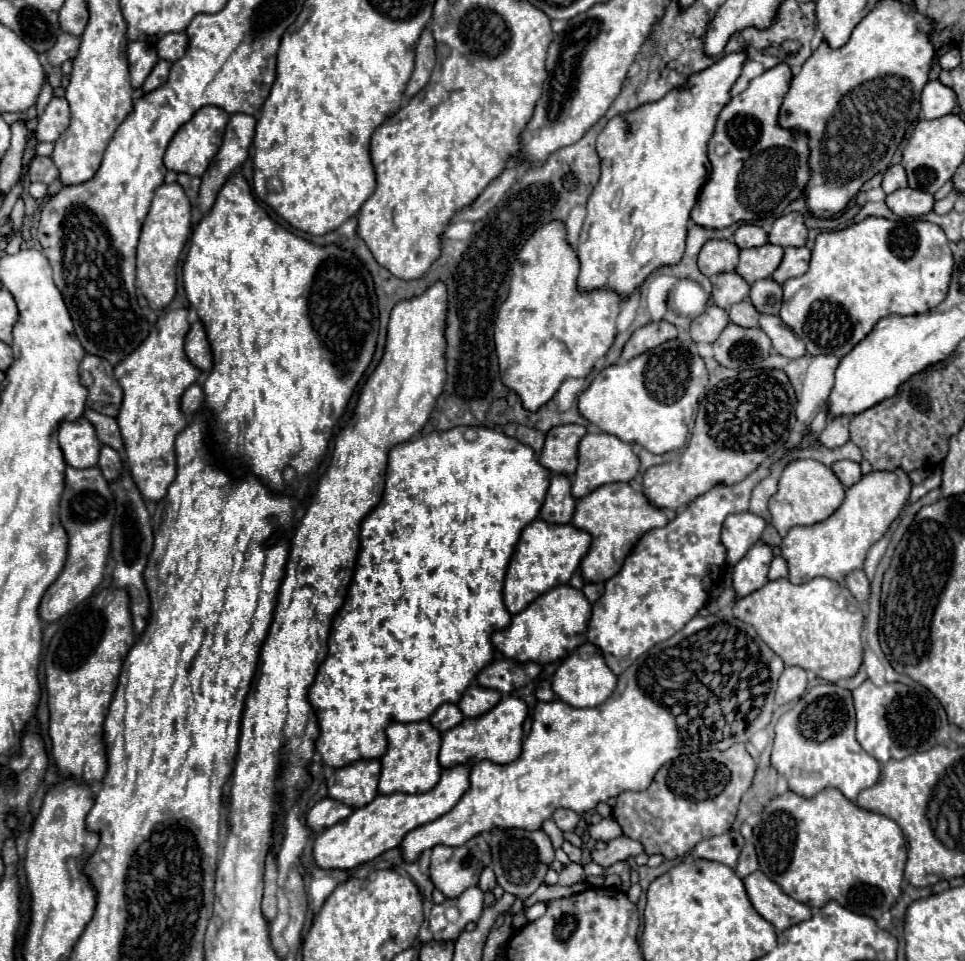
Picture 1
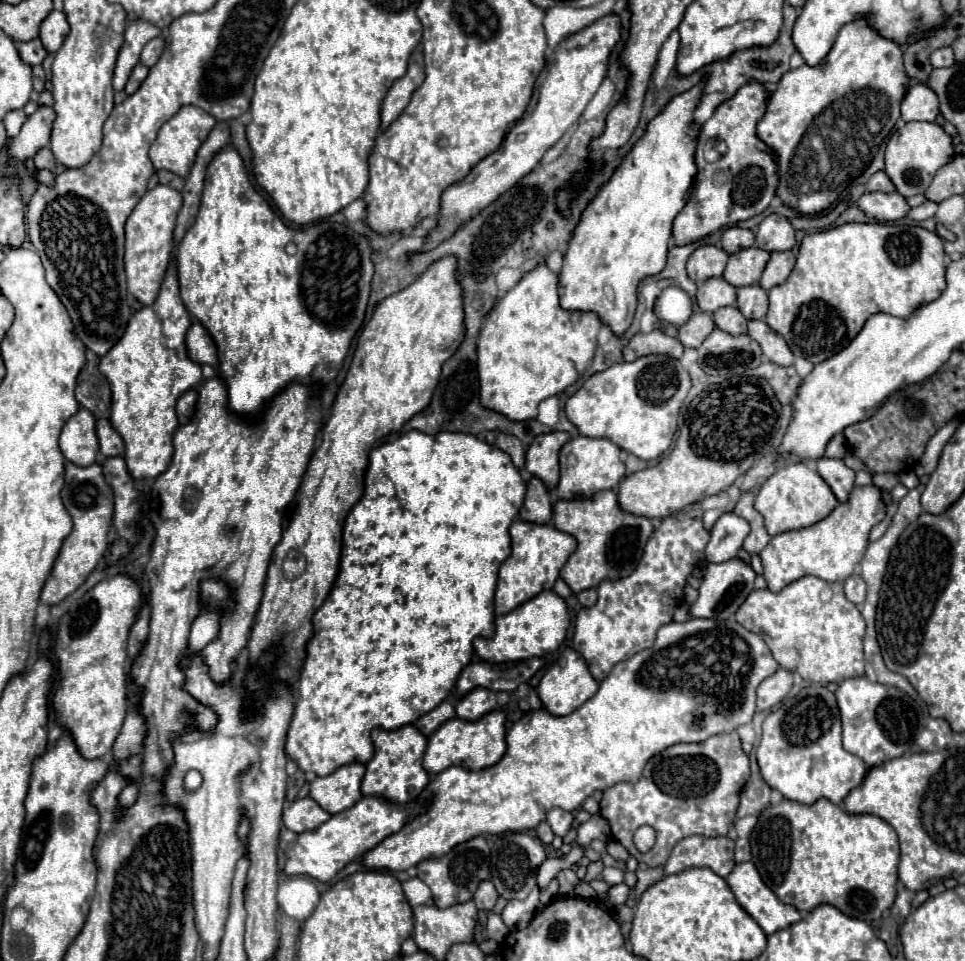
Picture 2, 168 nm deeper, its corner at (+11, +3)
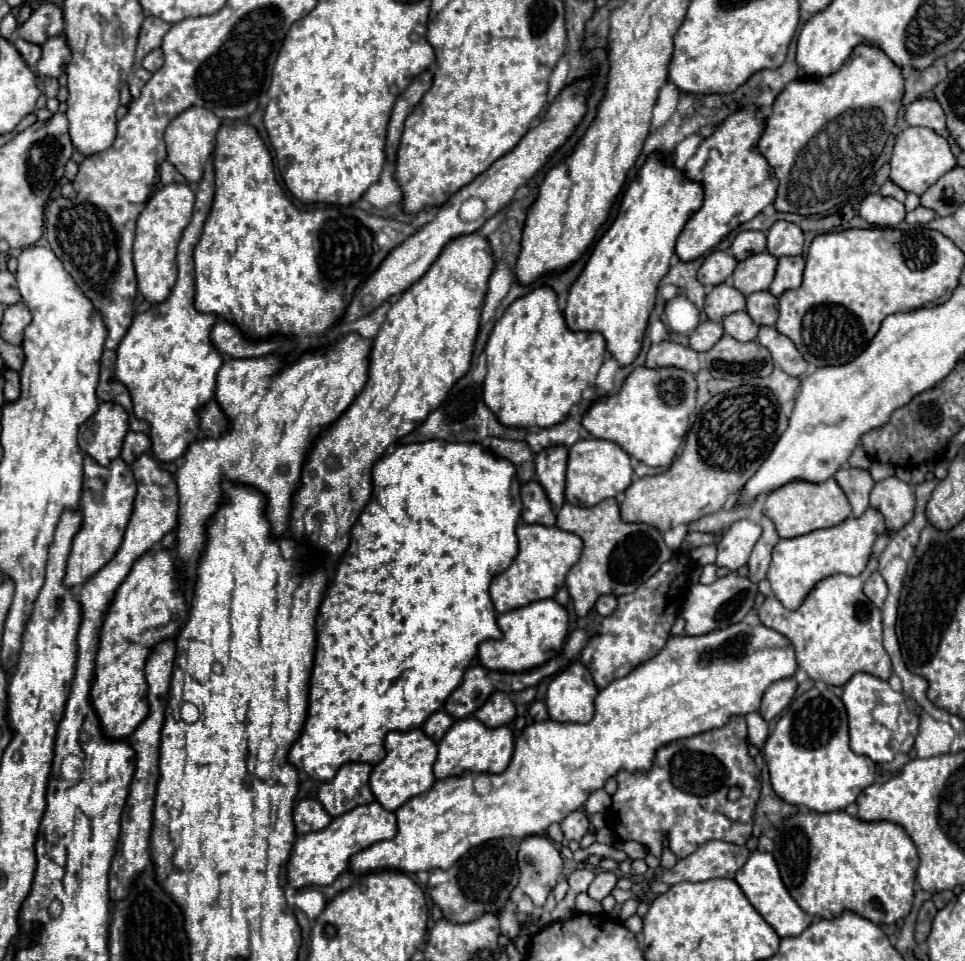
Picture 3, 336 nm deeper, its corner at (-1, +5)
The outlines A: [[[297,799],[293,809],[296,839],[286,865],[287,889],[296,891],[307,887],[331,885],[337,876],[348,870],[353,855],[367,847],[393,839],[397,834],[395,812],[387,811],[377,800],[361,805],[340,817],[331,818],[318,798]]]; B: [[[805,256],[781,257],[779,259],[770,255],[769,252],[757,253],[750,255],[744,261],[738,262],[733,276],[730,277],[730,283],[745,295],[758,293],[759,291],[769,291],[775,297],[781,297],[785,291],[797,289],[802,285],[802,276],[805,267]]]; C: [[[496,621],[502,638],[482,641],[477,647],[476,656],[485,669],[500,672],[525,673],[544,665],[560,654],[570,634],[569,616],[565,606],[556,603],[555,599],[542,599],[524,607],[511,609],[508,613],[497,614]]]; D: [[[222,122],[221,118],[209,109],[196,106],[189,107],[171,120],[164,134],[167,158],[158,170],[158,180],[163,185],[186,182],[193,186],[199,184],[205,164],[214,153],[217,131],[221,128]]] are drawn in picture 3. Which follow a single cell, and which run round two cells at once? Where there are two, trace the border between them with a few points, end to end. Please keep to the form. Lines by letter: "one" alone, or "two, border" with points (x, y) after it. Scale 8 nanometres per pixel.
A: two, border (332, 818), (323, 828), (304, 832), (296, 836)
B: two, border (778, 259), (774, 276), (768, 285), (768, 290)
C: one
D: two, border (166, 161), (168, 160), (186, 181)

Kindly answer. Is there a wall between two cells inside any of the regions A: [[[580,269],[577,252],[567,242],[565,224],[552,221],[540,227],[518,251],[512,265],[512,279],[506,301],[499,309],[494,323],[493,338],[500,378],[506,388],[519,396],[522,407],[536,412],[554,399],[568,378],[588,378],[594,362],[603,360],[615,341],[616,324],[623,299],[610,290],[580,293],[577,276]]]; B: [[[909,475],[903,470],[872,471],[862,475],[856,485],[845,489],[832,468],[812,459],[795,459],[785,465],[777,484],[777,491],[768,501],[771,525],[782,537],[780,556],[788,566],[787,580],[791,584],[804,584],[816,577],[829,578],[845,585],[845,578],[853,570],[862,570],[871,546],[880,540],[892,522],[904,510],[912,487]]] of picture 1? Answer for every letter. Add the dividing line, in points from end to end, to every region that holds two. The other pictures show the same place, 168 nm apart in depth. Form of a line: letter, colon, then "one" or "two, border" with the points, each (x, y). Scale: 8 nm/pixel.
A: one
B: two, border (845, 489), (841, 504), (828, 517), (810, 525), (793, 526), (785, 534), (784, 538)

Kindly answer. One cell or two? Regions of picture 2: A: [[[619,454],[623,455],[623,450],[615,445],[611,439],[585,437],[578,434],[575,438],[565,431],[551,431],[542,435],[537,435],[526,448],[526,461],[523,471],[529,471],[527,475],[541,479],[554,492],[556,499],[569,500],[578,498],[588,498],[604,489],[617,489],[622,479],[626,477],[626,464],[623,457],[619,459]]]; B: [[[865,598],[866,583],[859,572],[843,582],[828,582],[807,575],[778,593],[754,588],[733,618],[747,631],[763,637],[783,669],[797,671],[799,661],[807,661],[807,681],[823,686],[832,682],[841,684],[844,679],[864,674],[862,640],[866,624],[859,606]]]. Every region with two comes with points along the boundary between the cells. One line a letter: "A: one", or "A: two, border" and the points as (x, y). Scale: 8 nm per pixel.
A: two, border (570, 437), (558, 452), (559, 480), (554, 492)
B: two, border (842, 582), (844, 595), (858, 606)

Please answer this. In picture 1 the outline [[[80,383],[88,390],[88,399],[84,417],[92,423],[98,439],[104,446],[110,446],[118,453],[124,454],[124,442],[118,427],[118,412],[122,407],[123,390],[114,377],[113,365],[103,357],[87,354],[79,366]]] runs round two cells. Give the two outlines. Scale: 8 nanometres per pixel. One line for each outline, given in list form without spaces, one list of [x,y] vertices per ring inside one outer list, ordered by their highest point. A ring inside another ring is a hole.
[[[87,354],[79,366],[80,383],[88,390],[87,409],[118,417],[123,390],[114,377],[113,365],[103,357]]]
[[[91,409],[85,410],[84,417],[94,426],[102,445],[110,446],[118,453],[124,454],[124,442],[116,417],[105,416],[105,414],[96,413]]]

